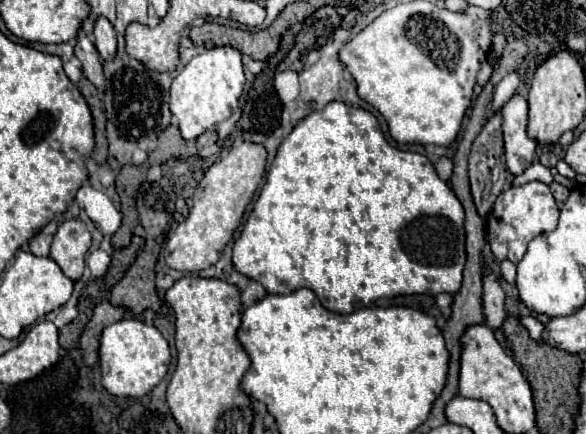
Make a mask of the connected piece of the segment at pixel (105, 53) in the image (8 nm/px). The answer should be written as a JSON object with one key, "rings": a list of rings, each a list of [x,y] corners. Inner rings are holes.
{"rings":[[[99,17],[93,33],[95,33],[95,47],[97,47],[99,55],[105,61],[113,61],[115,53],[117,53],[117,35],[115,35],[113,25],[105,17]]]}

